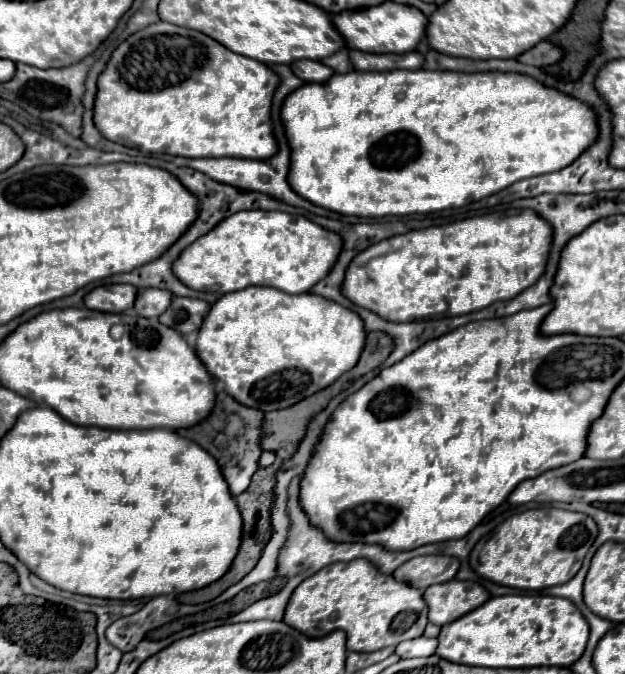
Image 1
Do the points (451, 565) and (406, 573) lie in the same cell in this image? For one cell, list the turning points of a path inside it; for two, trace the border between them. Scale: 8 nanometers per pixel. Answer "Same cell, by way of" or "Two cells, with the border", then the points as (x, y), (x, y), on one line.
Same cell, by way of (428, 565)

